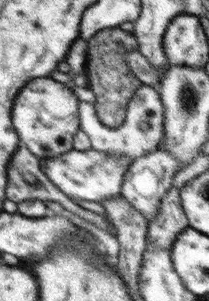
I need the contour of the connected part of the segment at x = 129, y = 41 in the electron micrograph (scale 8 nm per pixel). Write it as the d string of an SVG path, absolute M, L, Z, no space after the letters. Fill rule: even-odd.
M107 28L96 32L87 40L88 61L82 69L88 76L89 87L97 95L96 113L108 128L117 128L124 122L129 100L133 98L135 90L141 85L141 81L133 75L126 63L126 51L137 51L138 43L135 35L121 28ZM115 57L119 57L119 63L115 65Z

